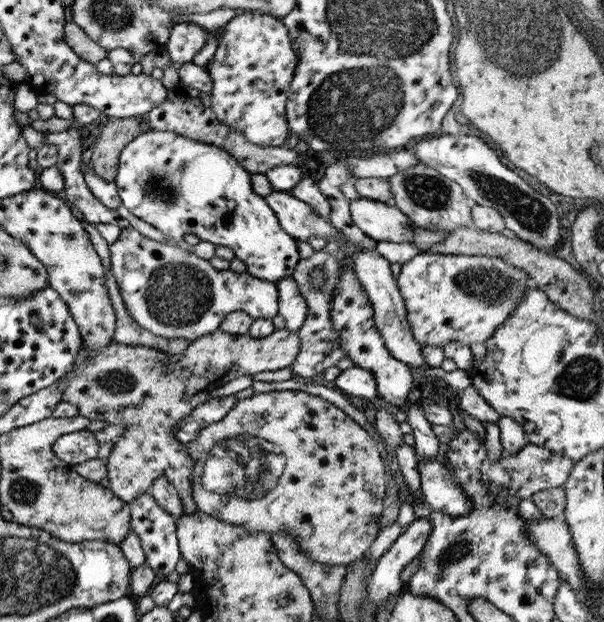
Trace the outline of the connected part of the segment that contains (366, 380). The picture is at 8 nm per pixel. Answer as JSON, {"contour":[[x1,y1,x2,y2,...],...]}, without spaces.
{"contour":[[355,366,340,371,330,385,346,397,356,397,363,400,376,392,375,380,371,372]]}

